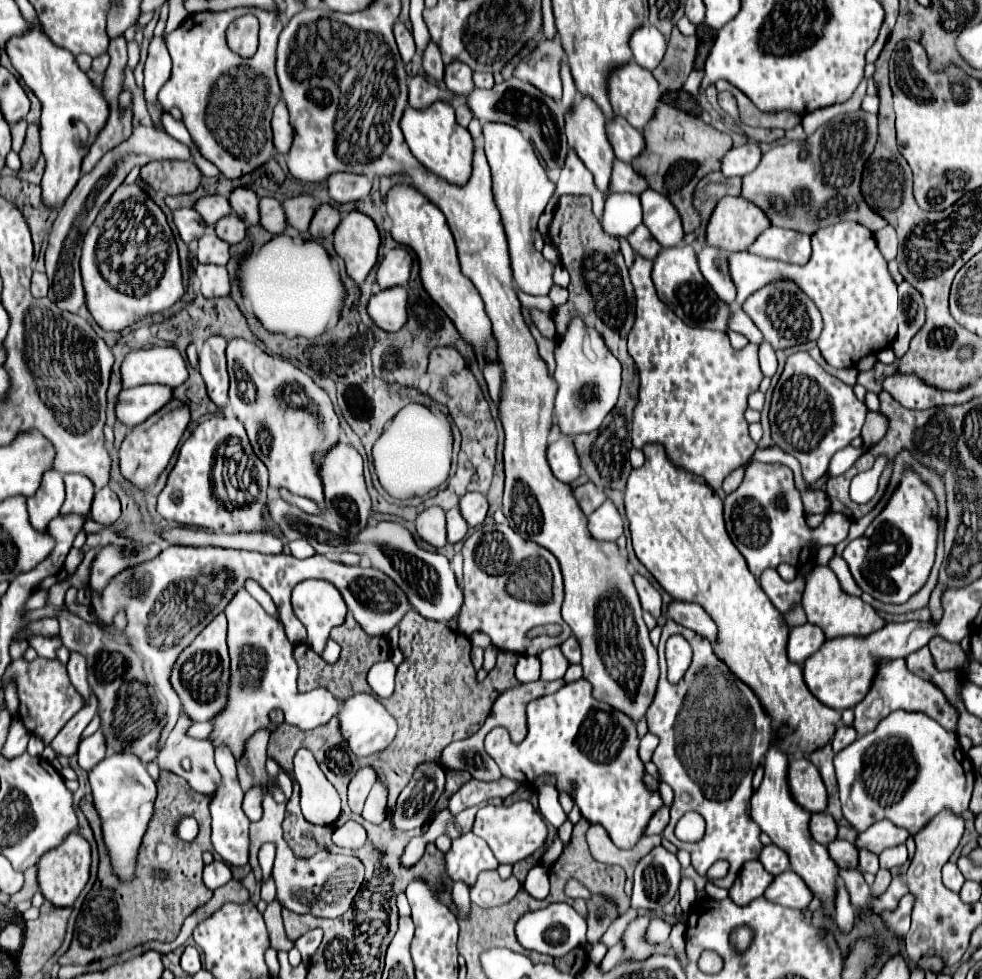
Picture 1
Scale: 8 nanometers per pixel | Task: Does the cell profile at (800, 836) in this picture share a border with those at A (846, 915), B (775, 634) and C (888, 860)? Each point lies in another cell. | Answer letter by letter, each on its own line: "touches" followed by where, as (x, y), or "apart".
A: touches (834, 896)
B: touches (784, 737)
C: apart

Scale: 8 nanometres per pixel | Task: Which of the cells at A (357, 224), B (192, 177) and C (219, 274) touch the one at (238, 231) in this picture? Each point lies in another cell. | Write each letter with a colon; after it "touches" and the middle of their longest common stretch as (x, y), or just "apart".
A: apart
B: apart
C: apart

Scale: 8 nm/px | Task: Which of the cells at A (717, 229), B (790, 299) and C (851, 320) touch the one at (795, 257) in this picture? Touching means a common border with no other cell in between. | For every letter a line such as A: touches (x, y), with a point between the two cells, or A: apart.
A: touches (757, 237)
B: apart
C: touches (785, 261)

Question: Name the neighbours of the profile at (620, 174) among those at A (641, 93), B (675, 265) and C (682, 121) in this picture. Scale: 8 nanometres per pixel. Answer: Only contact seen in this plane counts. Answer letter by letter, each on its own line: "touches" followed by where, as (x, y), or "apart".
A: apart
B: apart
C: touches (640, 175)

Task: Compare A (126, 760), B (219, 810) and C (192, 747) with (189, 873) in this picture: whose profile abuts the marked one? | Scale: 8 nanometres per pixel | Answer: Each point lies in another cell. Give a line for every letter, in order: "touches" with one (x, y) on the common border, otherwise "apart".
A: touches (138, 847)
B: touches (210, 830)
C: touches (200, 792)

